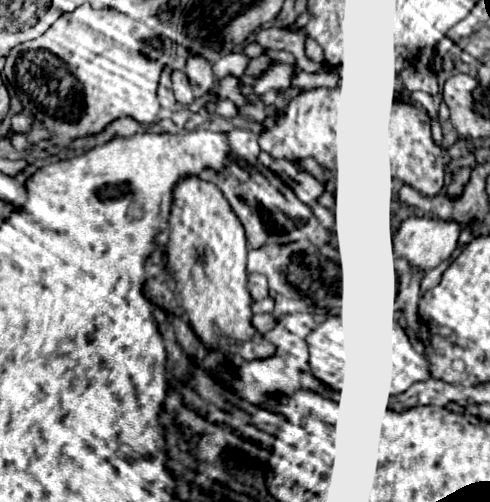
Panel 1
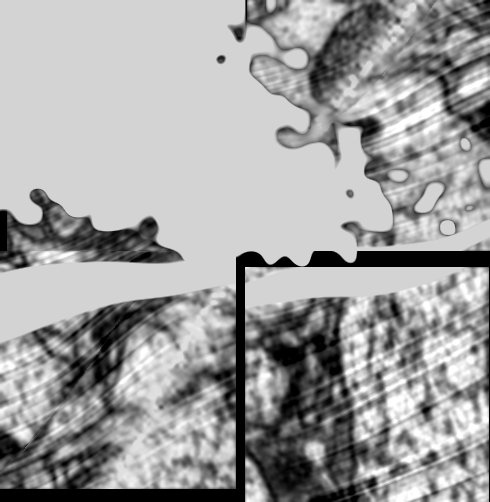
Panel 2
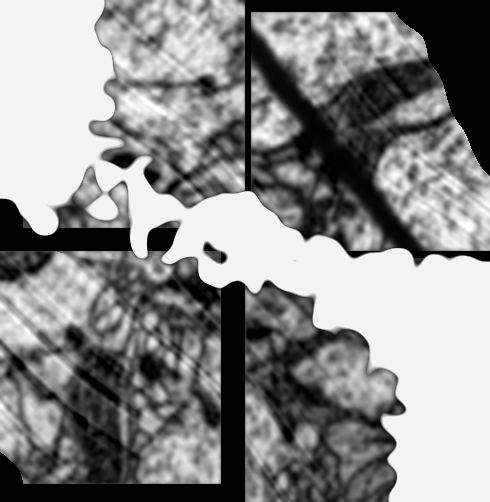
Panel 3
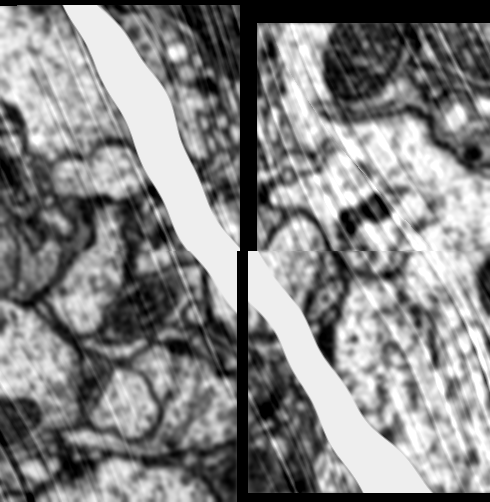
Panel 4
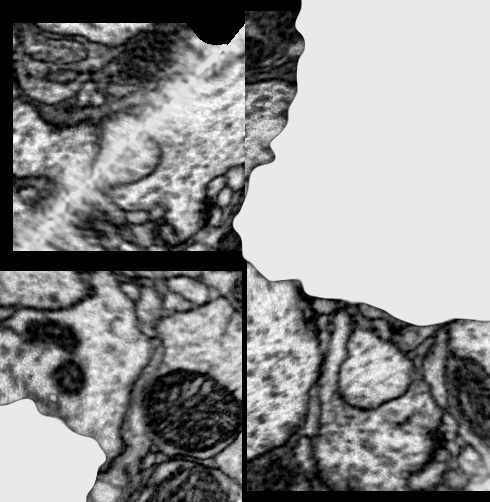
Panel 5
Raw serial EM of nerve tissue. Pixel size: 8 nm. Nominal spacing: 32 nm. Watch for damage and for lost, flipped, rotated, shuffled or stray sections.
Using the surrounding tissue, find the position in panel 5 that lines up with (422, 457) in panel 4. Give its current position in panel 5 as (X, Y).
(256, 139)

